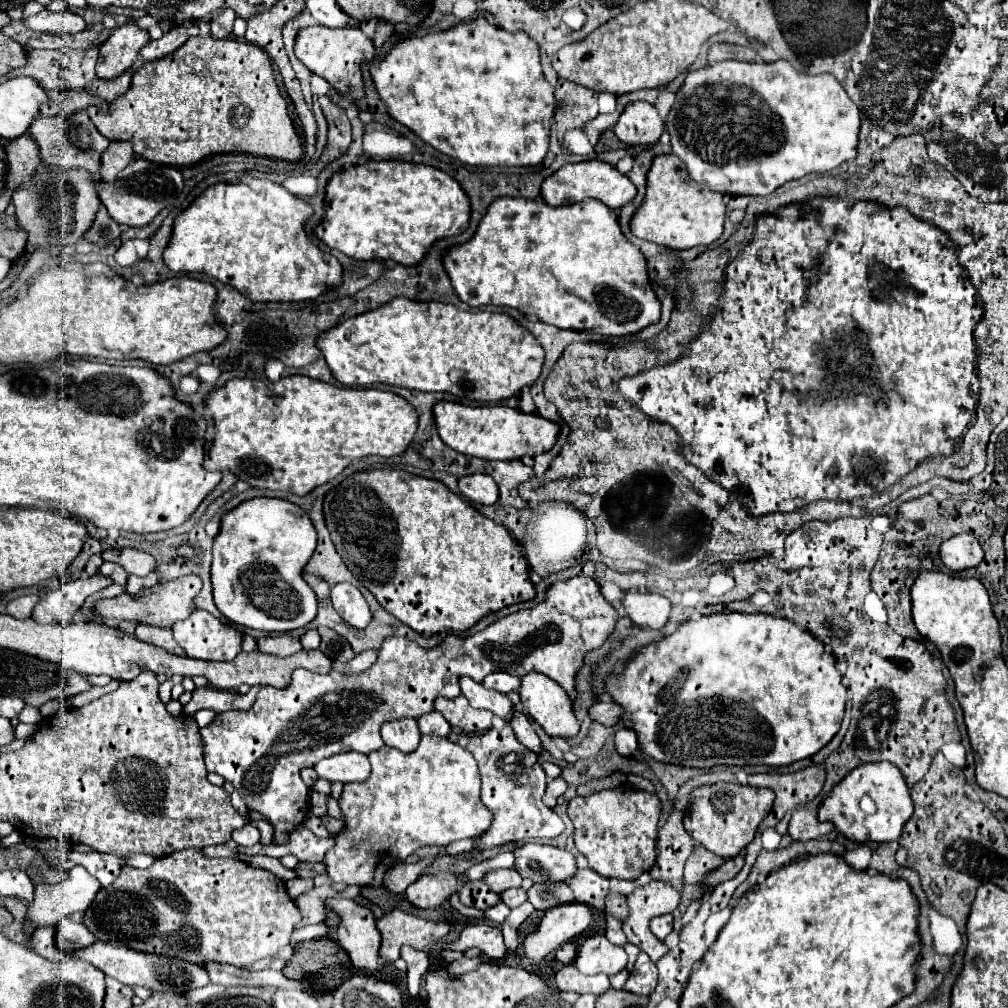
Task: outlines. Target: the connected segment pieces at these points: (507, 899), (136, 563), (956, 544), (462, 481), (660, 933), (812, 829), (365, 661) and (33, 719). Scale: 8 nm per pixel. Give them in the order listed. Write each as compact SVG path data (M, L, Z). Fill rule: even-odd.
M509 888L501 894L501 902L505 902L509 908L517 908L527 902L527 892L523 888Z
M123 548L123 550L103 550L101 558L105 562L113 562L125 568L127 574L135 576L147 576L155 570L155 558L143 550L135 548Z
M957 534L949 540L945 540L939 548L941 560L945 566L953 570L965 570L965 568L975 568L983 560L983 550L977 542L975 536L971 534Z
M471 474L459 478L459 490L465 498L479 504L495 504L499 498L499 488L487 474Z
M659 916L659 918L653 918L653 920L651 920L651 932L653 932L659 940L665 940L667 934L671 934L671 930L673 930L673 918Z
M801 808L793 814L789 822L789 836L795 842L807 842L807 840L819 840L821 836L827 836L833 830L831 822L819 822L813 812Z
M365 650L345 664L345 672L347 674L359 674L359 672L367 670L375 660L377 660L377 652L375 650Z
M25 706L25 708L21 710L21 714L19 714L19 720L21 720L21 722L27 722L27 724L39 724L39 722L43 720L43 716L41 716L39 708Z

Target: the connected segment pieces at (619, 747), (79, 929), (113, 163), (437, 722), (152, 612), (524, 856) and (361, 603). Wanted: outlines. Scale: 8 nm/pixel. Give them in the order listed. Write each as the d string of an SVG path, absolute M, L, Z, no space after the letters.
M621 728L615 734L615 750L621 756L631 756L637 750L637 736L629 728Z
M63 918L61 924L57 924L55 927L55 934L61 934L59 948L67 954L95 942L95 936L91 936L91 932L83 924L73 922L71 918Z
M111 142L101 156L101 180L113 182L121 168L133 160L133 148L127 142Z
M427 712L417 718L421 734L437 734L437 736L447 736L451 732L451 724L445 720L441 712Z
M183 576L173 582L155 584L153 588L147 588L139 594L121 594L117 598L105 598L97 600L93 606L93 612L101 614L103 622L133 622L133 624L147 624L157 628L171 628L173 622L183 620L191 614L191 600L201 590L201 580L197 576Z
M527 842L513 850L515 870L531 882L567 882L575 874L575 856L551 844Z
M343 582L331 586L331 602L337 614L353 628L365 628L371 622L369 606L363 594L353 584Z

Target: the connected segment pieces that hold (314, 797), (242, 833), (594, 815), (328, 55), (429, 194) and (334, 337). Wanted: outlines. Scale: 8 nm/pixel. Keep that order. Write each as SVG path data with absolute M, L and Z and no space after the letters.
M312 791L309 796L309 812L315 816L322 817L327 814L327 796Z
M245 824L243 828L233 830L231 838L233 838L237 844L241 844L241 846L253 846L253 844L260 842L260 832L257 828L253 828L251 824Z
M623 784L585 798L575 796L567 806L567 816L575 826L575 846L595 872L605 878L635 880L655 864L655 840L661 810L663 804L659 796Z
M309 26L297 32L295 38L295 56L315 74L325 78L335 90L341 94L349 94L353 98L363 98L363 78L361 78L361 62L369 62L375 56L373 42L361 32L361 28L345 26L345 28L327 28L327 26Z
M367 160L353 168L335 172L325 188L323 222L315 226L315 236L329 248L335 248L355 260L393 260L399 264L415 264L427 248L445 236L455 236L469 226L471 204L463 188L447 172L425 164L401 160Z
M397 296L383 304L383 308L357 314L321 332L315 346L323 354L335 380L343 386L389 384L421 392L451 392L453 396L465 396L477 402L499 402L531 386L541 374L545 354L539 340L507 314L465 312L453 304L433 300L419 302L407 300L405 296Z

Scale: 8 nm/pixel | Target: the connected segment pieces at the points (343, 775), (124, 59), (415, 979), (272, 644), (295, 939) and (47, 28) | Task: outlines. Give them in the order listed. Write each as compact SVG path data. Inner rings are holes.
M359 752L329 756L317 762L313 768L319 774L319 778L325 778L329 782L343 782L343 784L363 782L371 774L367 756Z
M127 20L123 26L111 30L111 36L99 48L99 78L115 78L129 70L139 58L139 50L149 42L149 32L139 28L135 20Z
M403 948L403 960L407 962L407 992L411 998L415 998L419 994L421 978L429 968L429 958L425 952Z
M277 634L277 636L265 636L257 640L257 650L263 654L275 654L275 656L293 656L301 650L301 642L289 634Z
M324 923L308 925L299 929L295 929L291 935L291 946L305 940L312 940L319 937L328 936L328 927Z
M43 10L35 16L23 18L25 26L33 32L51 32L51 34L77 34L83 32L87 28L87 24L83 22L81 16L73 14L71 10L63 10L63 12L51 12L51 10Z

